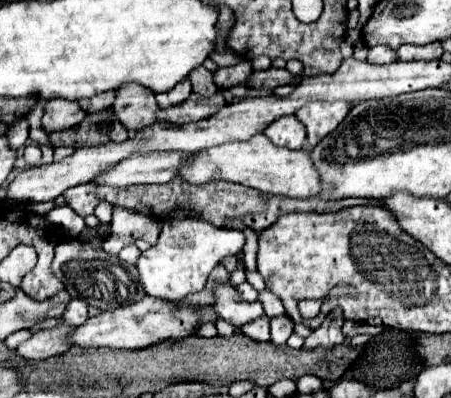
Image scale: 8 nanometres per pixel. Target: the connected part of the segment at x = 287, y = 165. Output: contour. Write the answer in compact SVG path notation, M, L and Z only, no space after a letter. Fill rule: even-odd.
M263 133L255 135L251 141L233 141L225 145L199 151L189 163L181 165L179 177L189 179L189 183L211 183L211 181L229 181L245 187L259 189L271 195L307 199L321 193L321 175L315 169L307 149L285 149L273 145Z

